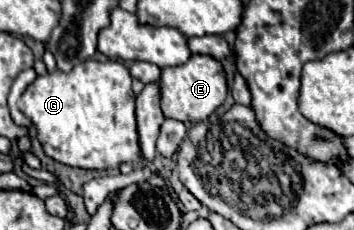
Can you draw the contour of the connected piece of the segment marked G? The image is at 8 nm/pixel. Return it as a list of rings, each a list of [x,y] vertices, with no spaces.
[[[85,60],[67,74],[57,70],[37,76],[21,96],[19,108],[37,126],[45,154],[61,164],[109,170],[141,158],[131,74],[121,62]]]

